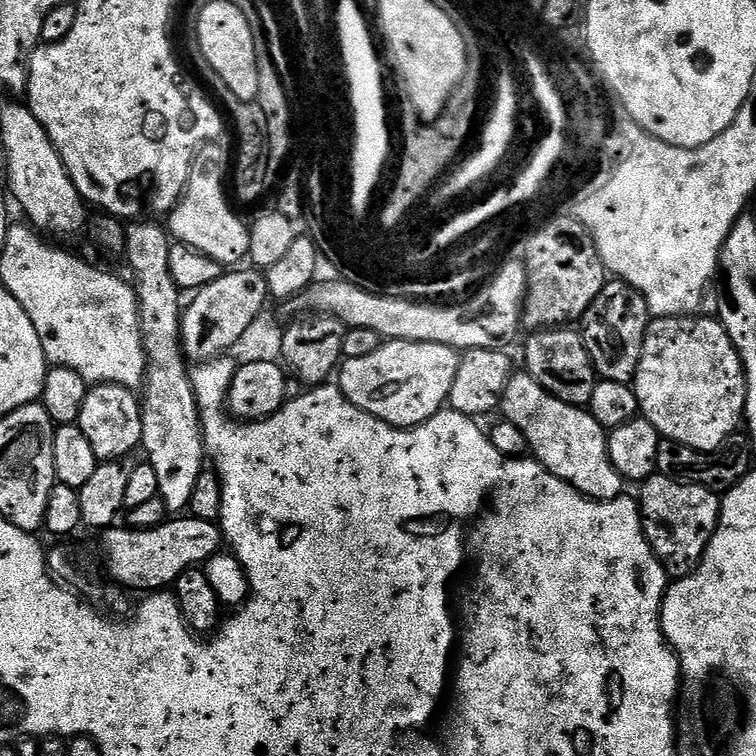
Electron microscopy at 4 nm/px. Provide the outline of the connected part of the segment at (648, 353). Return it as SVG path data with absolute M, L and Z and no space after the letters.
M661 316L653 319L642 346L634 387L640 403L640 416L649 420L663 439L685 444L694 450L718 450L718 446L737 435L744 418L744 363L740 361L738 350L724 325L710 316Z

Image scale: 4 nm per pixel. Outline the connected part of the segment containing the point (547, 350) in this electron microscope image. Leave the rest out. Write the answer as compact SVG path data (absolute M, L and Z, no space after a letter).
M565 326L563 328L541 328L533 331L529 336L532 337L524 344L525 365L523 364L528 375L533 376L550 394L554 394L554 398L558 398L567 404L573 404L575 408L587 406L591 396L594 395L594 386L598 377L596 368L592 365L590 354L584 345L583 335L575 327Z

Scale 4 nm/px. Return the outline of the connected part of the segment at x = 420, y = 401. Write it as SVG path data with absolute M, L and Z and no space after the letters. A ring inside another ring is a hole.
M390 340L381 343L374 354L344 360L338 368L338 386L358 410L366 410L395 428L413 428L434 418L447 405L460 358L457 349L438 346L438 342Z

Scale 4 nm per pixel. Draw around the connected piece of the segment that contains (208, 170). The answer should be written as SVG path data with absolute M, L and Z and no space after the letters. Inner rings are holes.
M213 142L200 149L192 162L192 173L188 185L180 196L176 207L166 217L166 227L173 241L190 246L225 266L236 266L248 260L249 225L243 224L232 213L228 200L224 197L224 171L229 171L230 156ZM239 260L242 260L239 262Z

